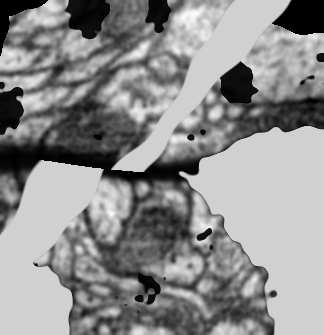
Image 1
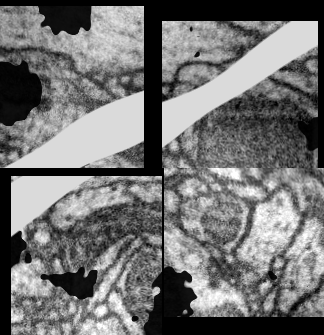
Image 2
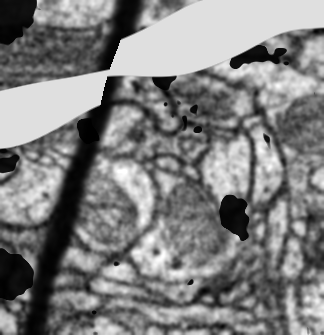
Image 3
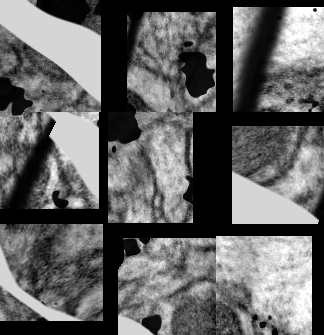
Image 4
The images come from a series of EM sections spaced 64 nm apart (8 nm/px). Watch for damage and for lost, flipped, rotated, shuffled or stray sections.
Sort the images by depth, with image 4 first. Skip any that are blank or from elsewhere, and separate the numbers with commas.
4, 2, 1, 3

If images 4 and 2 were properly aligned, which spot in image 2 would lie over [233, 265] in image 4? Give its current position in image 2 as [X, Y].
[196, 46]

